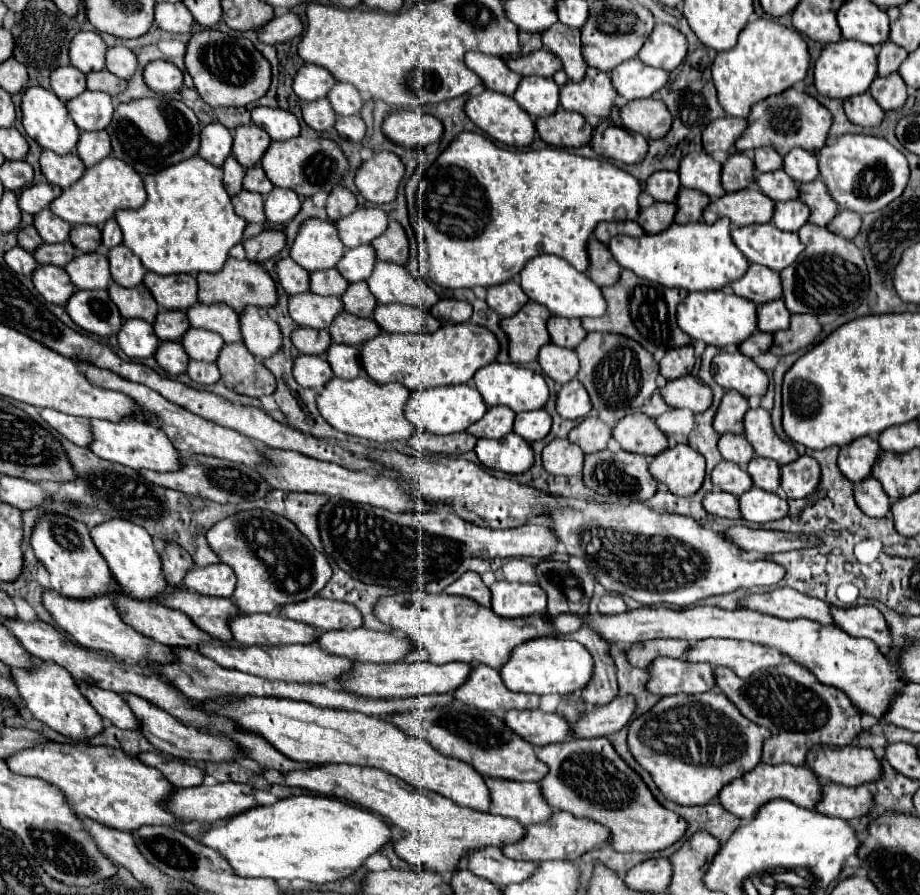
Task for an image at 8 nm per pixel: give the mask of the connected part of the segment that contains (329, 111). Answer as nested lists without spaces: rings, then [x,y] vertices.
[[[328,99],[306,103],[302,107],[302,117],[316,131],[330,131],[334,129],[334,123],[336,123],[336,113]]]

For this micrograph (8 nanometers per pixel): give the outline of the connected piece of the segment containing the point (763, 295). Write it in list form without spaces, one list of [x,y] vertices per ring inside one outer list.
[[[750,265],[748,273],[740,281],[734,281],[730,287],[734,295],[754,301],[756,305],[782,299],[780,275],[772,273],[772,269],[764,269],[762,265]]]

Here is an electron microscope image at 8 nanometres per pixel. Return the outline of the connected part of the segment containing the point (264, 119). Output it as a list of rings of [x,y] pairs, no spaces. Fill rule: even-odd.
[[[256,107],[252,109],[252,121],[260,129],[264,129],[274,141],[288,141],[300,135],[298,119],[290,111],[284,111],[284,109]]]

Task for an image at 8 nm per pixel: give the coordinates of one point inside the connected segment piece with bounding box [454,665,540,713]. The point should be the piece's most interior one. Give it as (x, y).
(484, 690)

